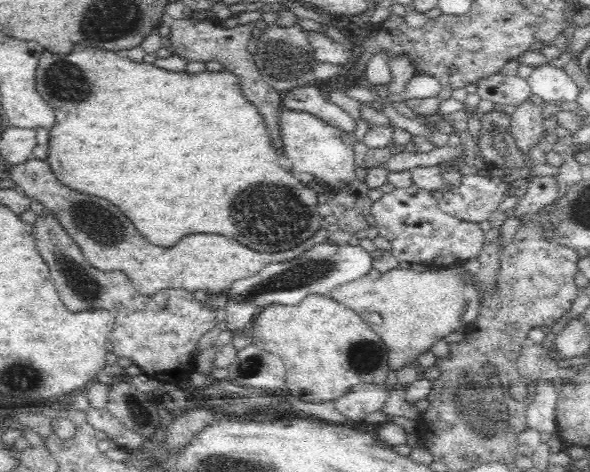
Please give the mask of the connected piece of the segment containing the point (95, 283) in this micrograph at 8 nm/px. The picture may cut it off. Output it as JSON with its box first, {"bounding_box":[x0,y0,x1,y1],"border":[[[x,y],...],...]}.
{"bounding_box":[30,210,219,386],"border":[[[47,210],[30,232],[37,250],[51,270],[57,292],[69,310],[79,312],[87,308],[103,308],[114,314],[113,330],[105,340],[108,352],[133,360],[133,364],[149,378],[176,386],[195,372],[197,343],[219,323],[207,301],[195,299],[191,292],[183,288],[159,290],[153,296],[139,294],[124,272],[105,272],[91,266],[82,256],[77,243]]]}

